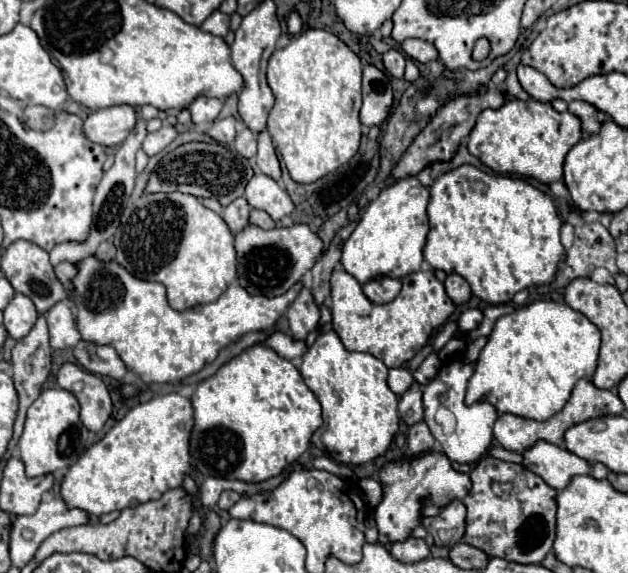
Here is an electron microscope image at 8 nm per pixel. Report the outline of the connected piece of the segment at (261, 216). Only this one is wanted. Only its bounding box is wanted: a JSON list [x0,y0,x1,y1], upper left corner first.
[250,209,274,229]

